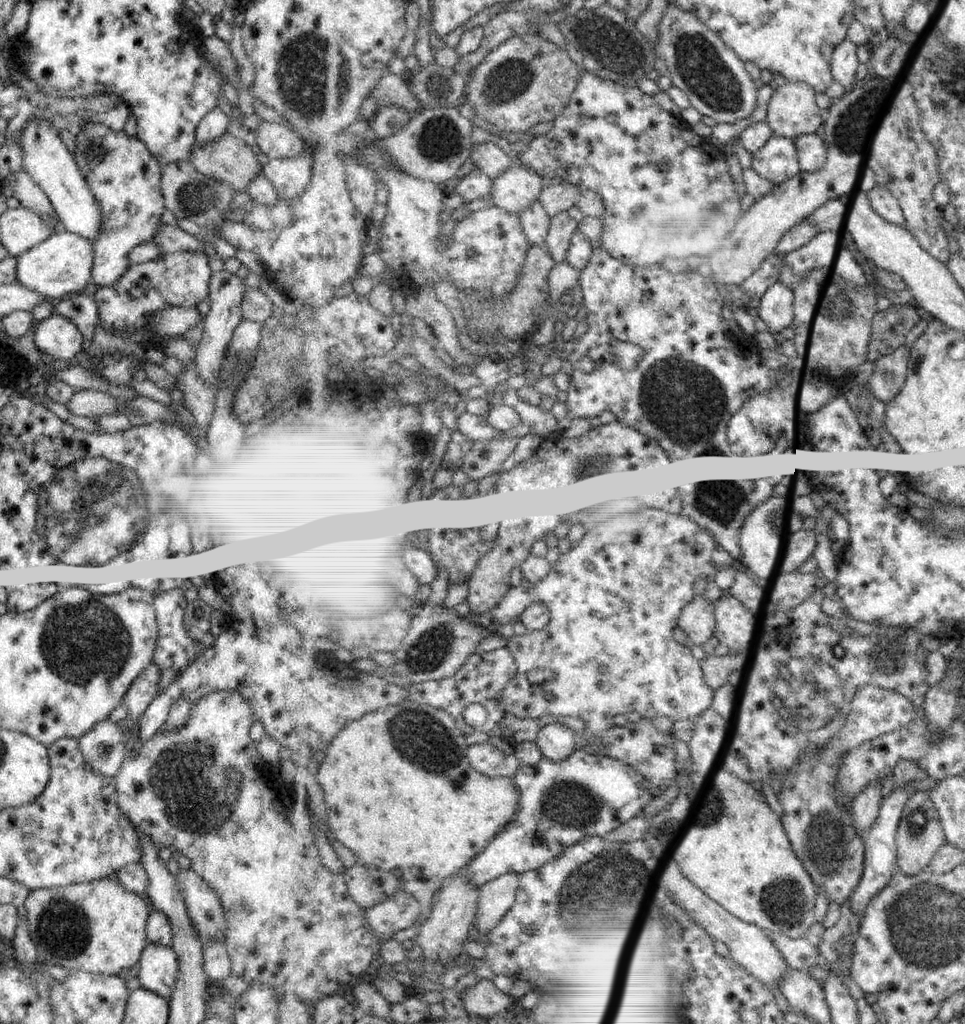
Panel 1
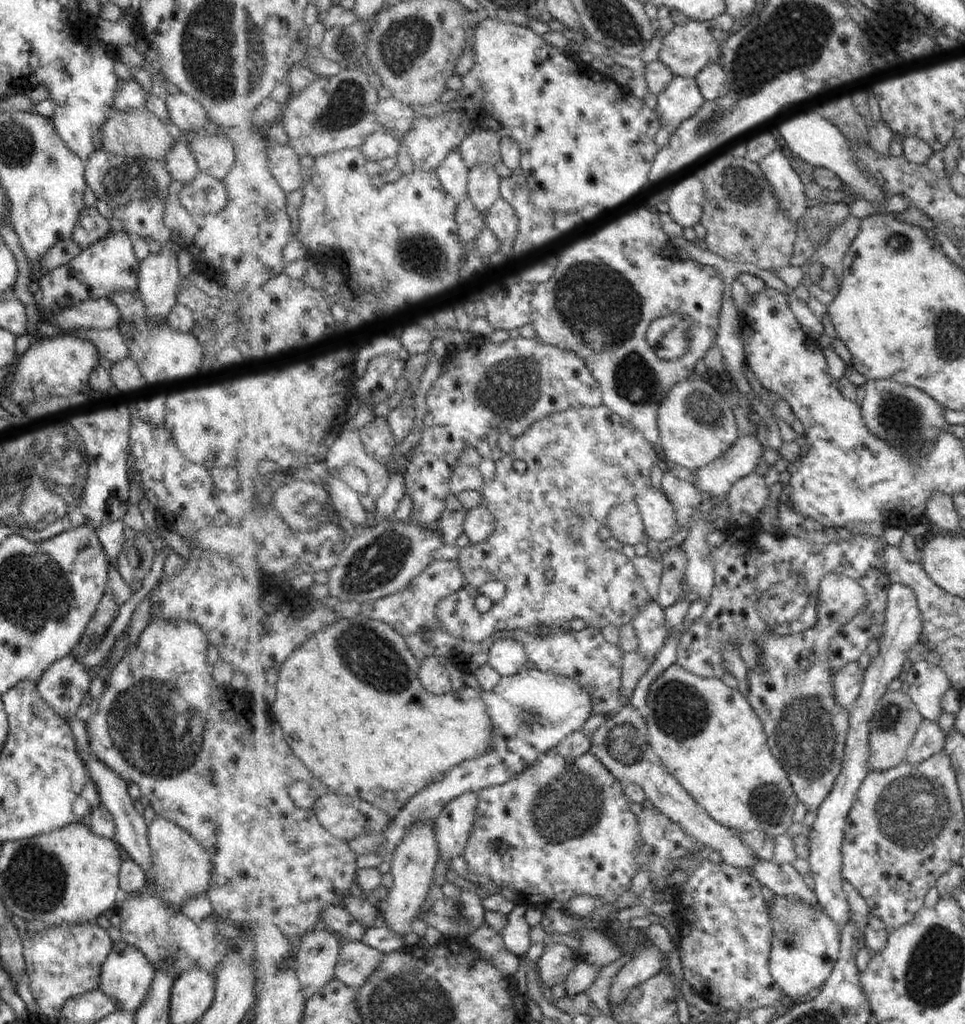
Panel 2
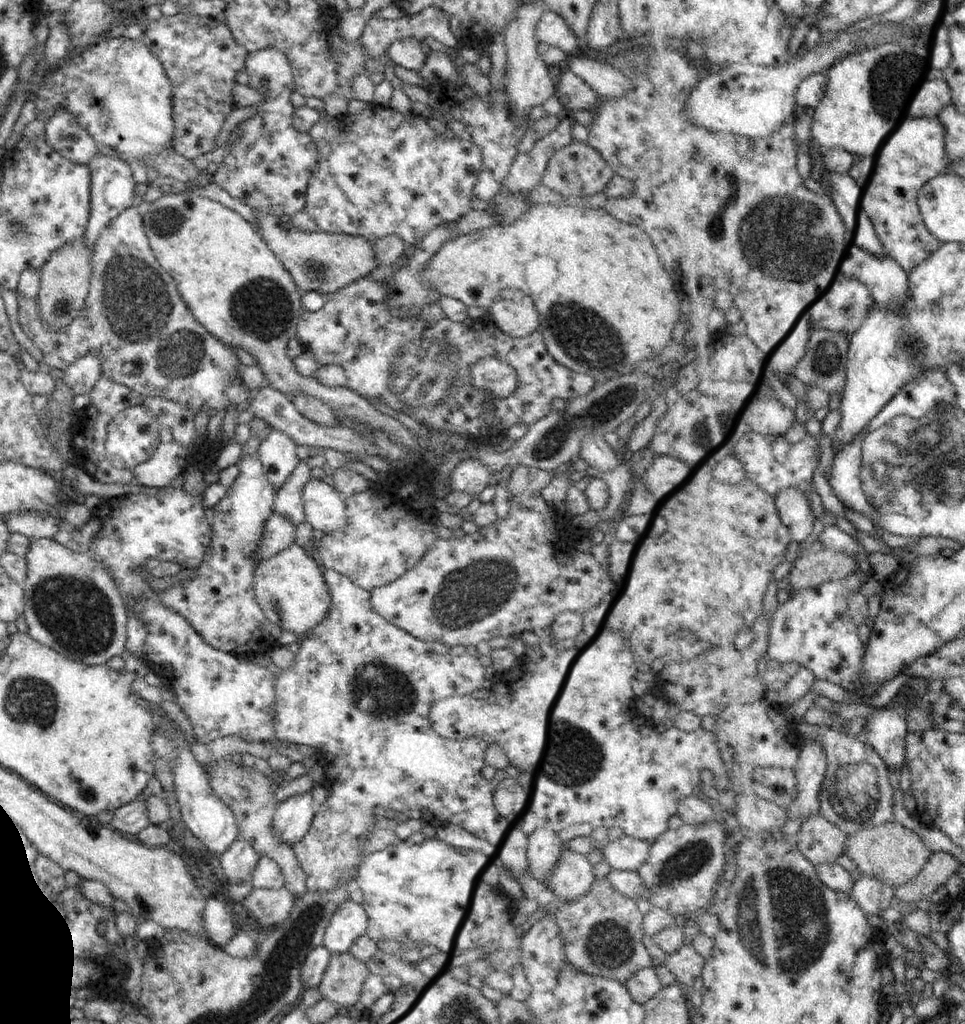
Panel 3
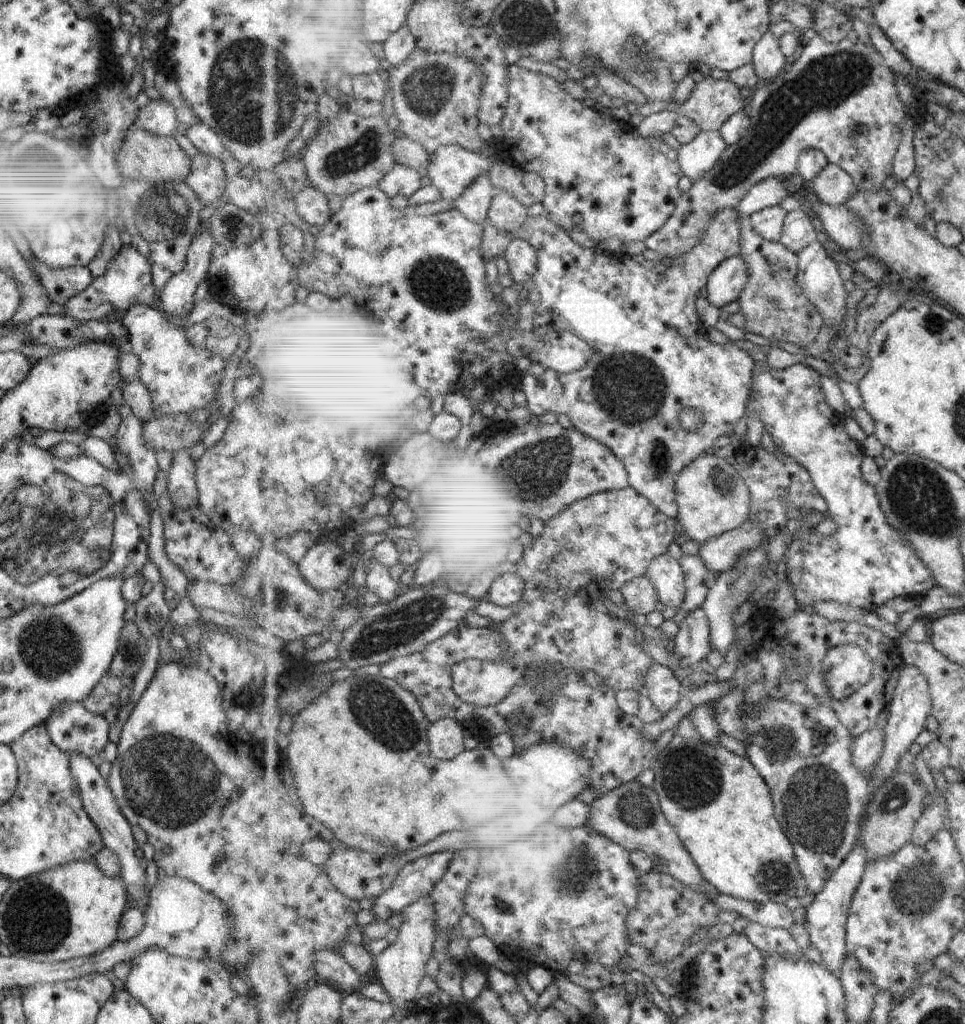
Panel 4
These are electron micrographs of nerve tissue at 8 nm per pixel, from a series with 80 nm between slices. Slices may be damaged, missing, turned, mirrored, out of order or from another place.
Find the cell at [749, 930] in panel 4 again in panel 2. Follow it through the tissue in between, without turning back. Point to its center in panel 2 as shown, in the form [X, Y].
[783, 879]

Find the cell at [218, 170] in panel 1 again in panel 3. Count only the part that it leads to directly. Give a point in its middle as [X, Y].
[892, 852]

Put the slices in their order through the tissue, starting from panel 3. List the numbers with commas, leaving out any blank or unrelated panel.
3, 4, 2, 1

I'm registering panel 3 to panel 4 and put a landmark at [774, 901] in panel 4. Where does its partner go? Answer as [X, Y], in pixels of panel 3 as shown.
[165, 199]

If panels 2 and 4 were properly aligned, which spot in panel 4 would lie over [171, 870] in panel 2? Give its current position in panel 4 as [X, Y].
[175, 918]

